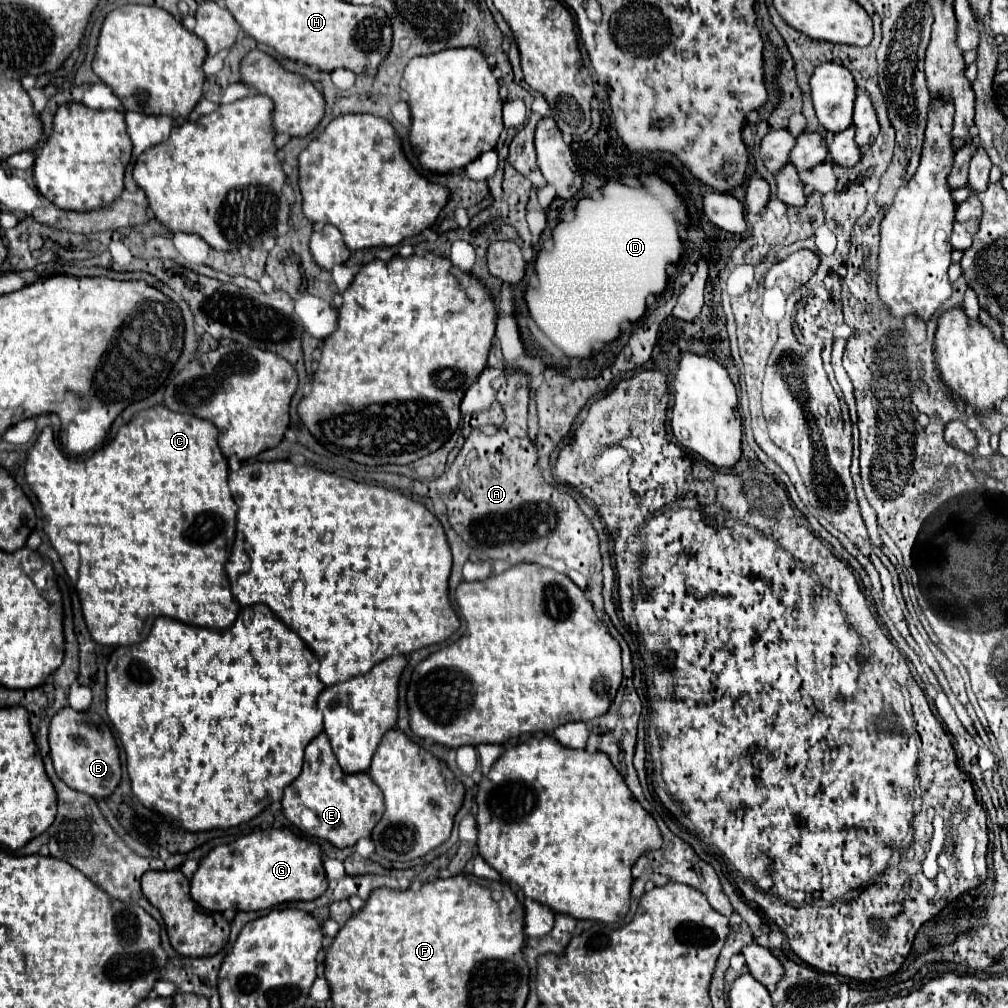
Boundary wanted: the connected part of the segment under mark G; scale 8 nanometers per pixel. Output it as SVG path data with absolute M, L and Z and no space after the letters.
M289 827L283 829L263 829L253 831L229 845L219 845L211 849L199 863L197 873L191 879L193 899L207 911L261 911L287 901L311 901L327 891L327 877L323 867L321 847L313 839L297 837Z

